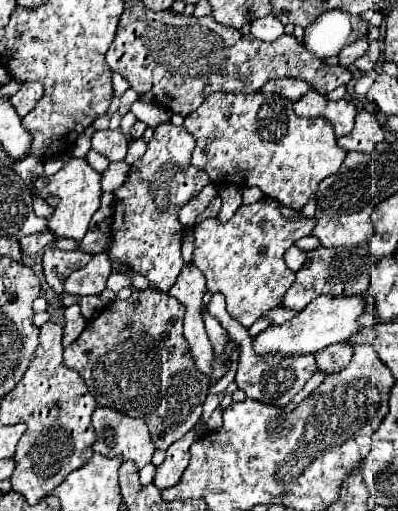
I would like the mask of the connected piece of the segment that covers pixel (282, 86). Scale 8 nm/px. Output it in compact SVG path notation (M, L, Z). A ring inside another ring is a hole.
M275 79L275 81L269 81L267 85L263 85L265 93L279 93L293 103L299 101L309 89L311 89L311 85L305 83L303 79Z

